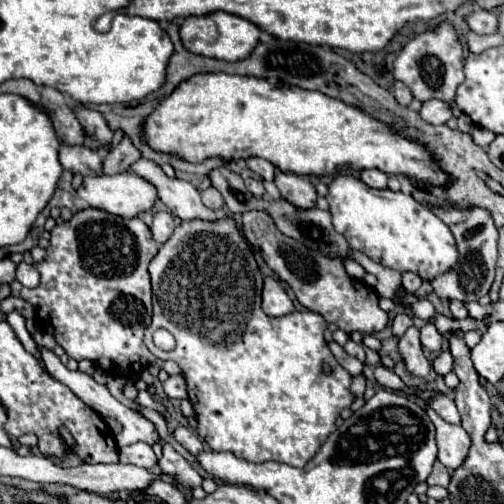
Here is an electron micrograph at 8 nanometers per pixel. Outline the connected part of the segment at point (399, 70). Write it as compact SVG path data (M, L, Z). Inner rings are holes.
M446 21L440 27L436 27L434 31L420 33L404 45L404 49L400 51L400 55L394 63L394 79L408 85L412 95L420 101L428 101L428 99L452 101L456 97L458 85L464 81L462 67L464 67L462 45L458 43L456 31Z

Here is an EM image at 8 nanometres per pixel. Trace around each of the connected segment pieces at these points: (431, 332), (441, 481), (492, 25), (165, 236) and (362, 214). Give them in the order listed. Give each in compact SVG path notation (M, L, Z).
M426 323L420 329L420 341L426 349L430 351L440 351L442 349L442 335L438 333L438 329L434 327L434 323Z
M436 461L432 473L426 479L426 483L428 485L448 485L450 483L450 471L440 461Z
M476 9L470 17L468 17L468 27L474 33L480 35L488 35L494 33L498 27L498 15L494 11L486 11L486 9Z
M156 213L154 215L154 223L152 223L152 235L156 243L166 243L170 239L170 235L174 233L176 225L170 213Z
M340 175L328 187L326 201L330 205L332 221L348 245L366 253L372 261L394 271L418 273L424 281L448 273L458 261L458 247L452 231L428 207L418 203L412 195L390 189L372 189L352 175Z

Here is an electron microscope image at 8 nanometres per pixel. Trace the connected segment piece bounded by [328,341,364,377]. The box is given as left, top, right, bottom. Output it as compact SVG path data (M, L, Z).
M330 343L328 345L330 347L330 351L334 353L334 357L336 357L336 361L352 375L352 377L356 377L356 375L362 375L362 371L364 371L364 363L362 361L358 361L356 357L350 357L338 343Z

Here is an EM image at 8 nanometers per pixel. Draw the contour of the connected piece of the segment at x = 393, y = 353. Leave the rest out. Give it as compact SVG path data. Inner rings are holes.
M391 337L387 340L383 340L382 347L378 353L380 356L390 356L395 363L399 363L401 361L401 358L398 352L398 338Z

